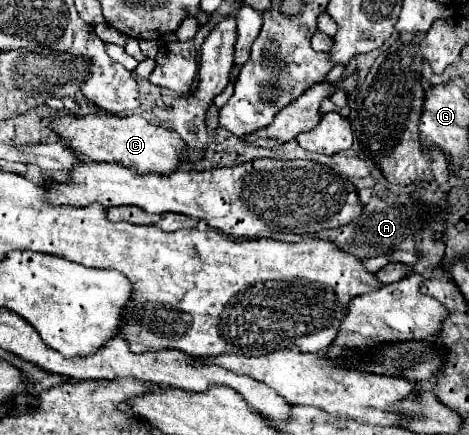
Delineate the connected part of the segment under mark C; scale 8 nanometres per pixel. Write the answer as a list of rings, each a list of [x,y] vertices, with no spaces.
[[[88,114],[88,116],[54,116],[50,122],[50,130],[58,134],[66,146],[78,156],[86,156],[96,162],[118,162],[122,166],[140,170],[140,174],[172,174],[182,162],[180,154],[184,154],[184,146],[180,146],[180,138],[170,130],[156,126],[154,122],[146,122],[138,114],[116,116],[116,114]]]

